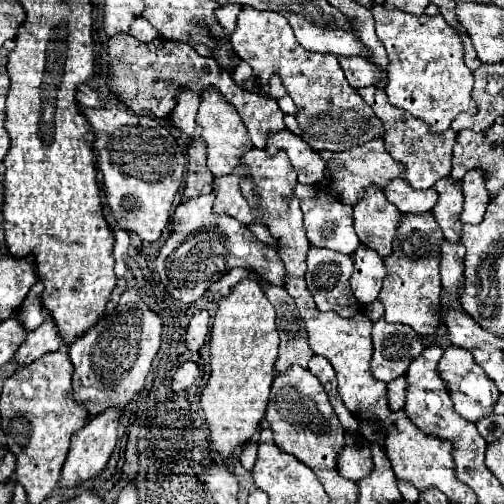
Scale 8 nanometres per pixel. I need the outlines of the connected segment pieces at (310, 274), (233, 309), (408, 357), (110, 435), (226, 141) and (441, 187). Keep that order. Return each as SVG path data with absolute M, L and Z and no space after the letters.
M309 248L307 252L307 288L313 294L313 300L317 304L319 310L333 310L343 318L351 318L355 314L361 312L361 304L357 302L357 298L351 294L349 288L349 278L351 278L351 256L333 252L333 250L325 250L325 248Z
M251 276L233 286L231 294L219 302L209 338L211 376L201 392L201 408L209 428L209 438L221 458L231 458L253 440L265 416L271 382L275 378L275 354L279 346L275 310L265 298L259 282Z
M383 318L373 324L373 348L371 374L383 382L403 376L409 362L425 350L419 334L411 326L389 324Z
M109 410L107 414L99 414L95 418L91 418L81 430L77 430L71 436L71 448L69 448L69 456L63 464L63 474L59 480L61 488L75 488L79 484L83 484L85 480L95 478L105 466L107 460L115 448L117 442L117 426L119 426L119 410Z
M203 94L199 112L197 112L197 124L203 128L201 138L207 144L207 162L209 162L209 170L213 176L231 174L231 170L239 166L241 154L253 148L251 142L247 140L247 128L243 126L237 110L229 102L223 102L219 94Z
M447 176L439 182L435 182L433 186L439 192L437 204L433 208L433 216L437 220L437 224L441 226L443 234L447 240L459 240L461 234L461 222L459 222L459 210L463 208L463 194L461 188L453 184L453 180Z

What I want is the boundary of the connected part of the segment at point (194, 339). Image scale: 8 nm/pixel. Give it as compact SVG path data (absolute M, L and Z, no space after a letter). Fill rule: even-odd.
M205 310L197 312L191 318L191 322L187 326L187 334L185 334L185 344L187 344L187 348L191 352L197 352L205 344L207 334L209 334L209 322L211 322L211 318L209 318L209 314Z

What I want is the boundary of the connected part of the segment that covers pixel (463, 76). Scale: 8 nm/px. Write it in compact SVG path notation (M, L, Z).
M373 6L371 12L375 16L377 36L383 42L387 56L389 56L389 76L387 76L389 84L387 84L385 92L393 106L403 108L409 114L413 114L417 120L427 122L431 134L443 134L451 126L455 116L461 112L469 112L469 114L477 112L475 100L471 98L473 72L463 62L463 46L461 46L457 32L445 22L445 18L441 14L411 16L403 10L387 10L383 6Z

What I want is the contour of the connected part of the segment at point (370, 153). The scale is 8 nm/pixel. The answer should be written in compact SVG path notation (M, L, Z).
M375 138L371 142L365 142L363 146L355 146L345 152L319 152L319 156L325 160L325 176L321 178L317 188L321 188L323 192L331 194L333 198L337 198L339 202L343 202L347 206L355 206L355 202L359 202L359 198L363 198L363 194L365 194L363 190L367 186L373 184L383 190L383 186L387 186L389 180L403 174L403 166L399 166L399 162L395 162L385 152L381 138Z

